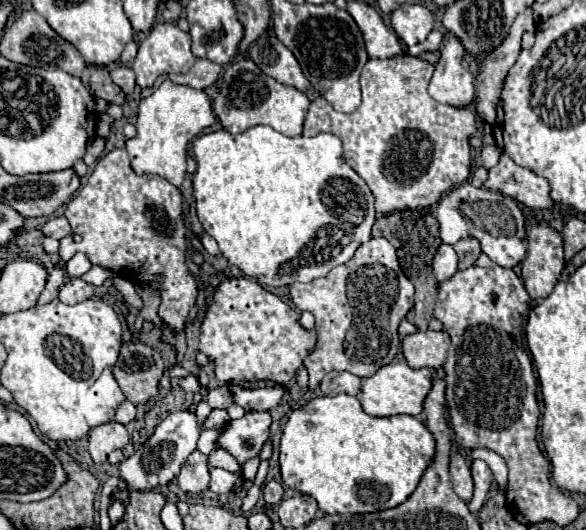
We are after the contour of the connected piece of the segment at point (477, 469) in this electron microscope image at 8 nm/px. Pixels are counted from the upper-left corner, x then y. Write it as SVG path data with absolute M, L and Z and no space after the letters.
M482 460L472 462L472 478L474 478L474 498L470 501L468 507L472 512L478 512L486 500L486 494L492 484L492 472Z

